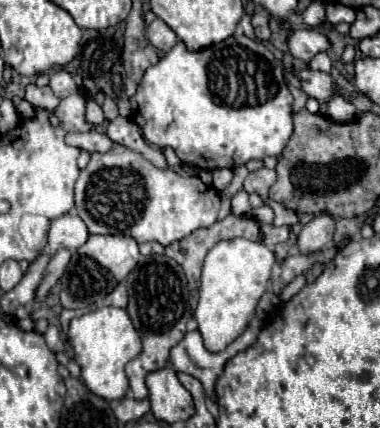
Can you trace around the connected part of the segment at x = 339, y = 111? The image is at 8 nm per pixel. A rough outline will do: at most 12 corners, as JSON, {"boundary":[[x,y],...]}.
{"boundary":[[344,96],[322,104],[320,114],[336,122],[352,122],[358,116]]}

